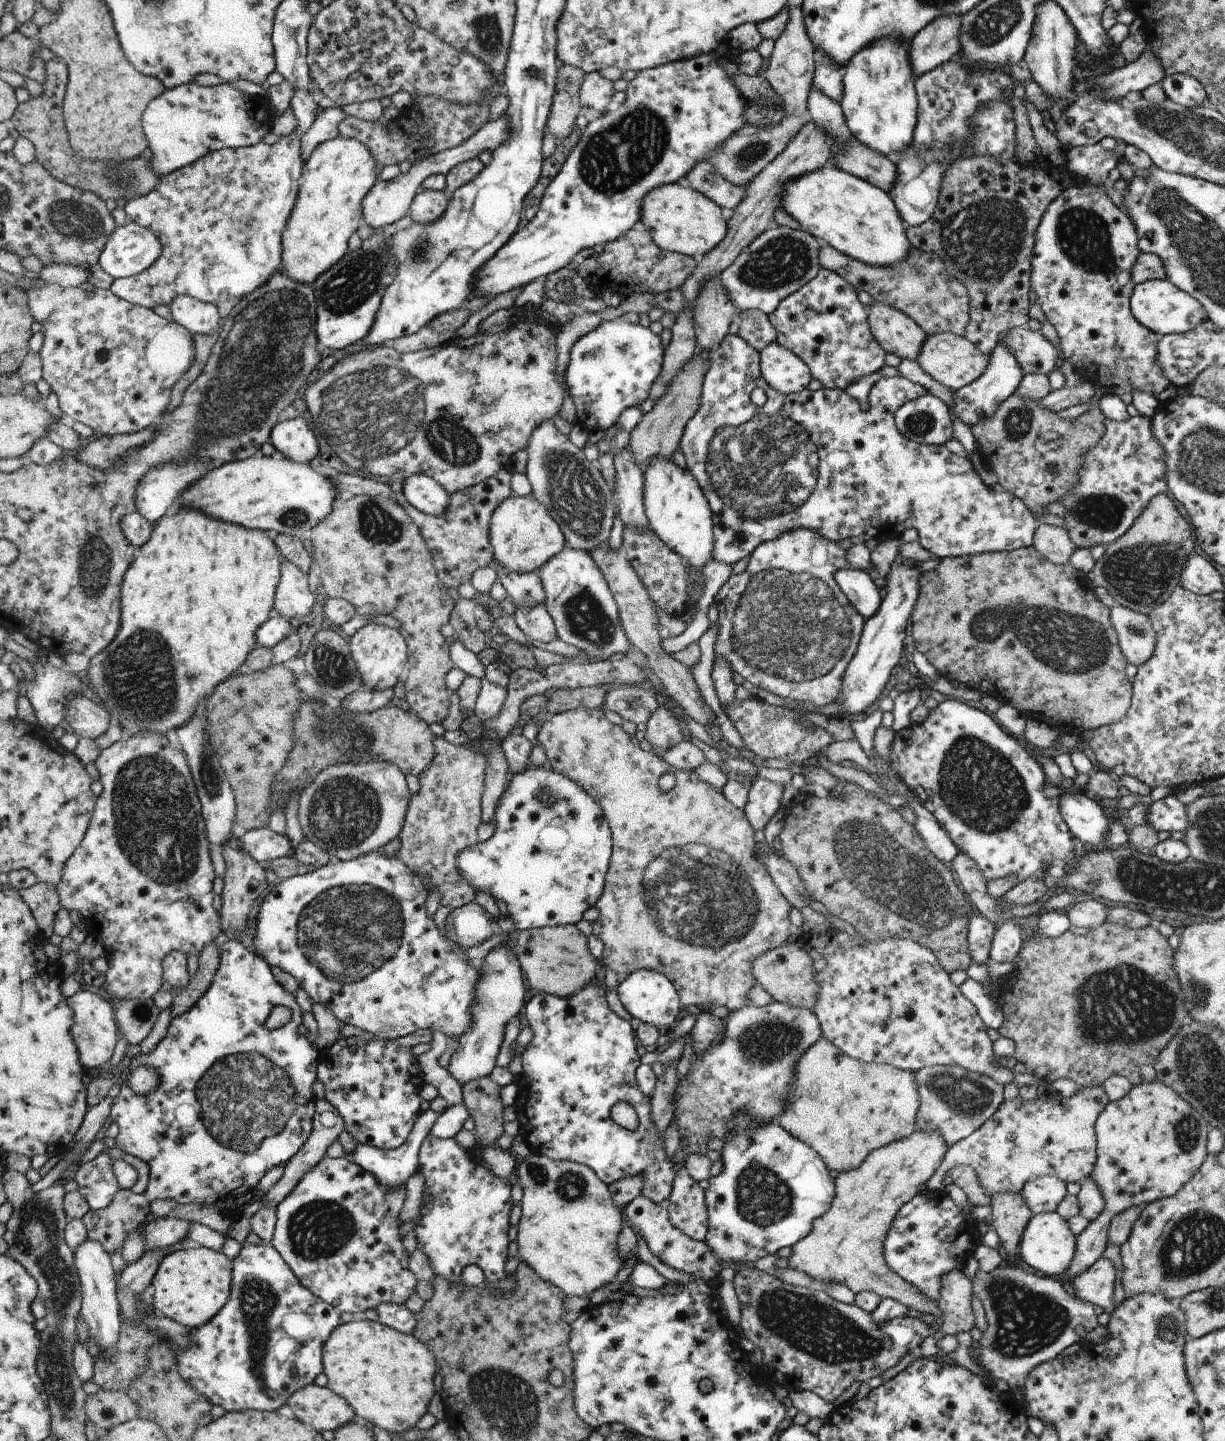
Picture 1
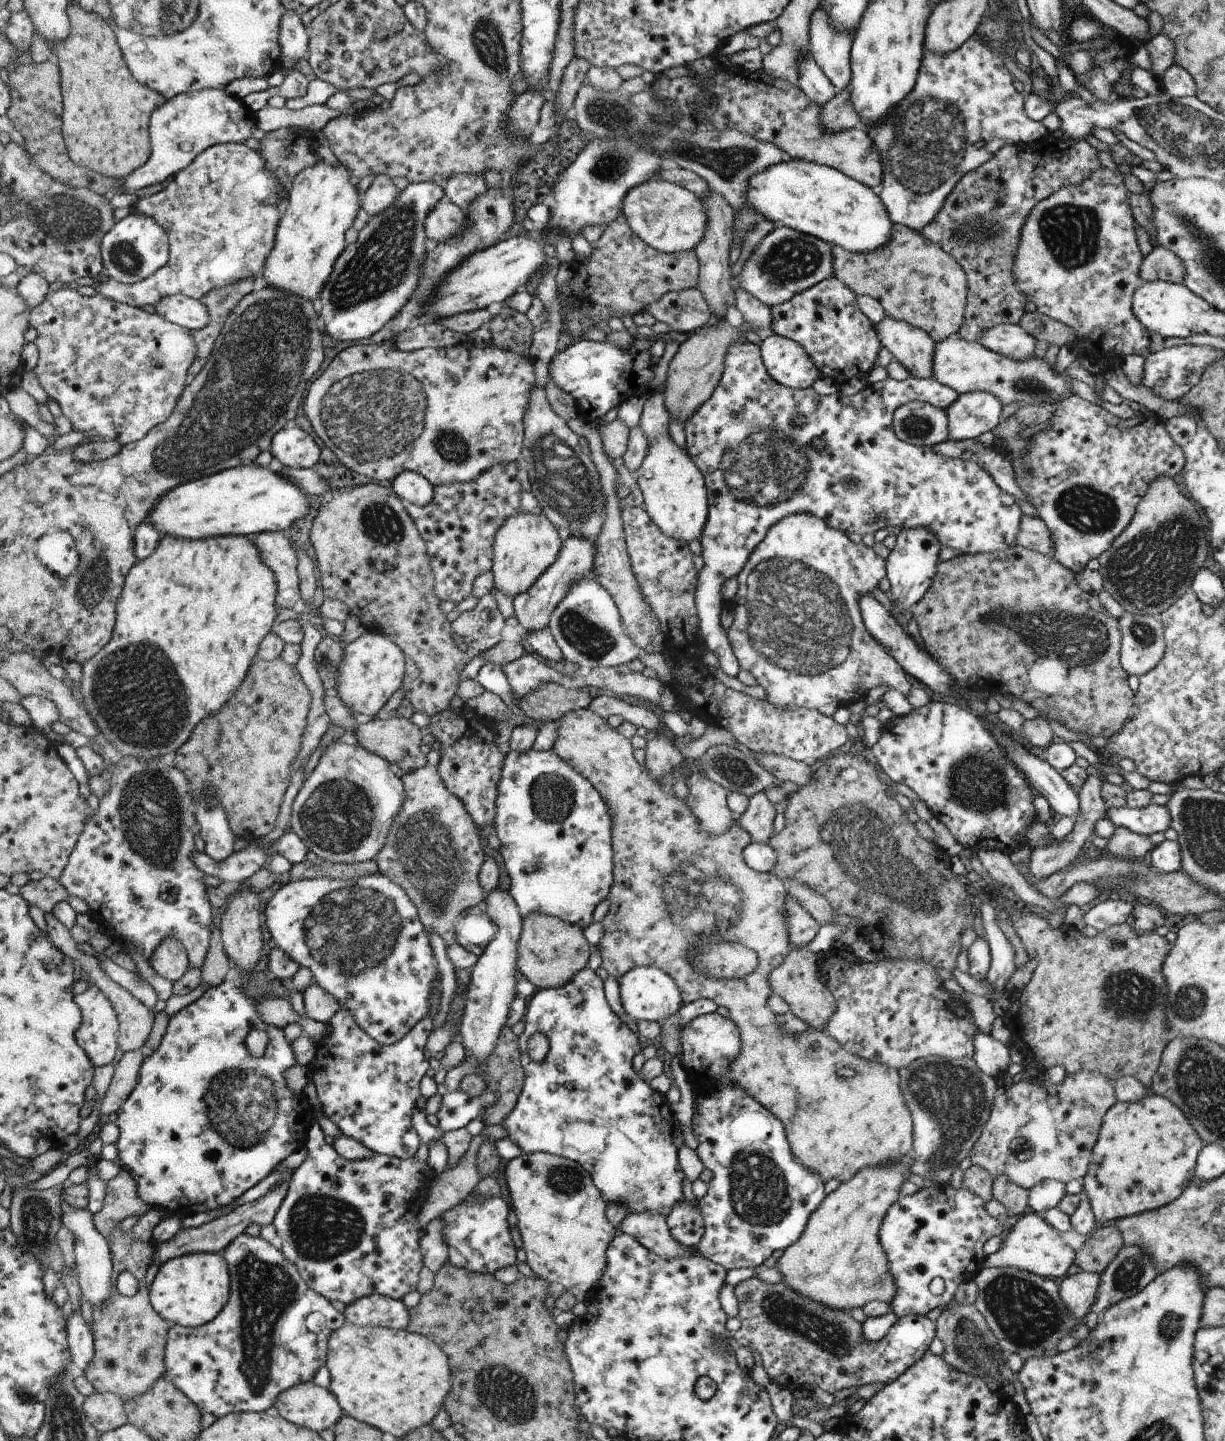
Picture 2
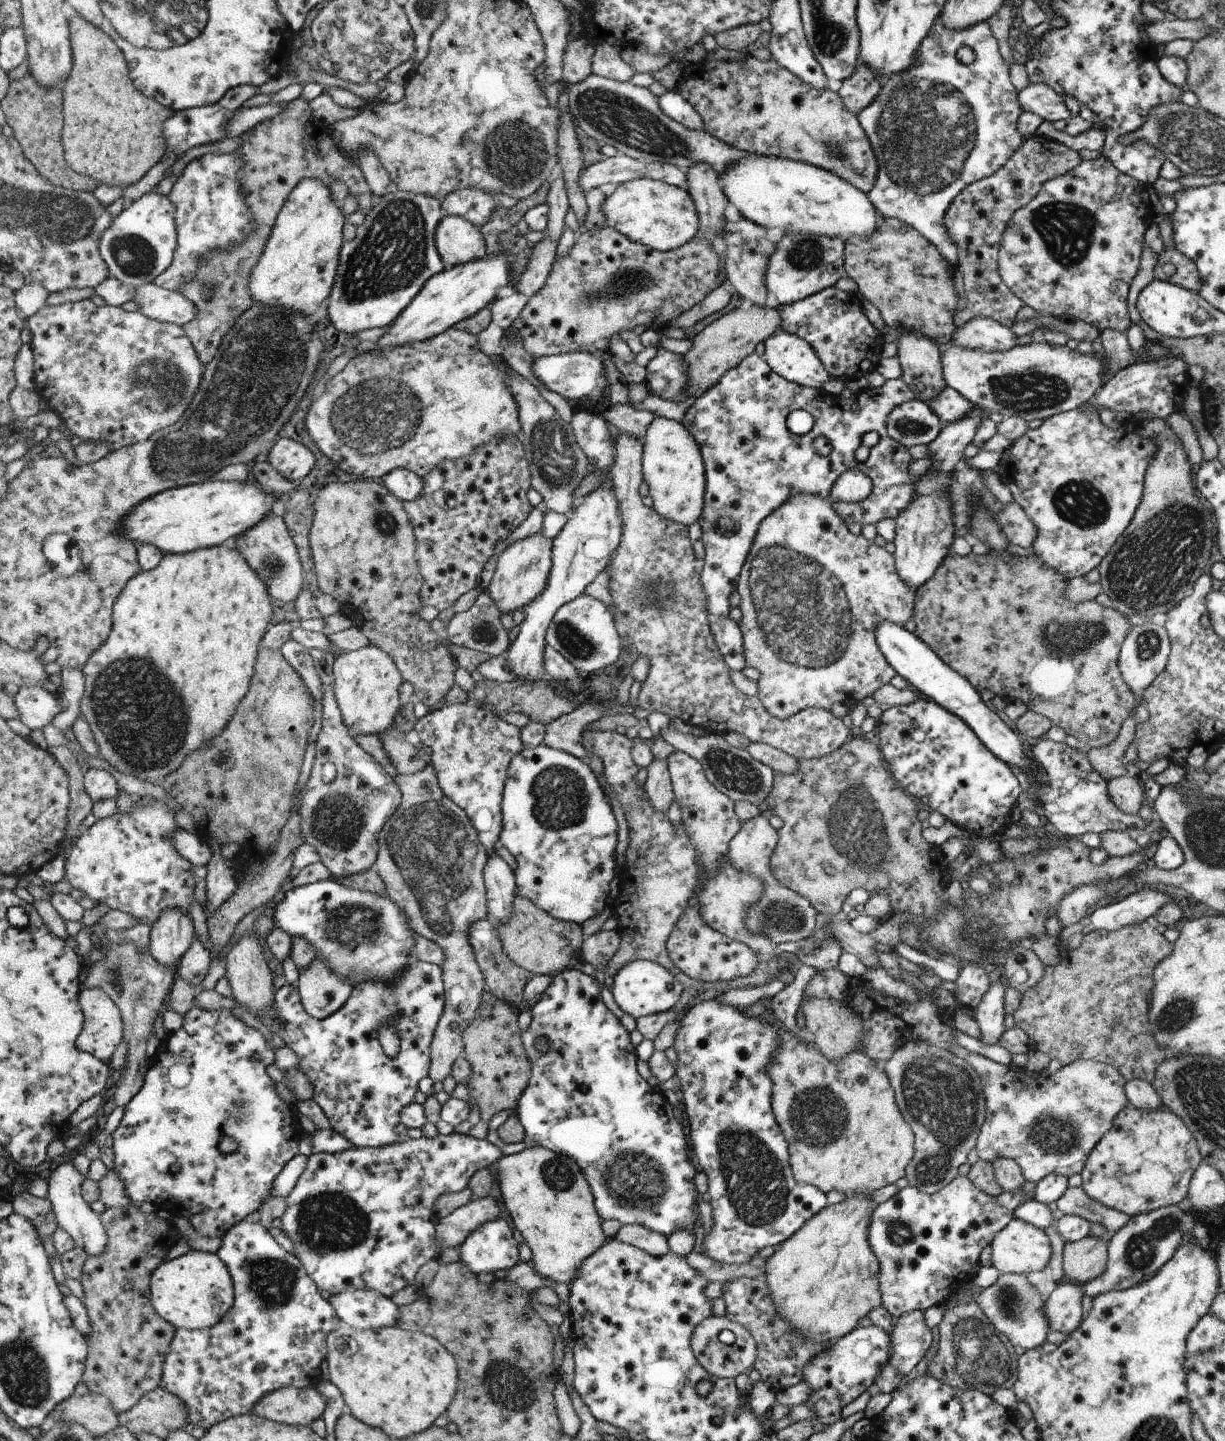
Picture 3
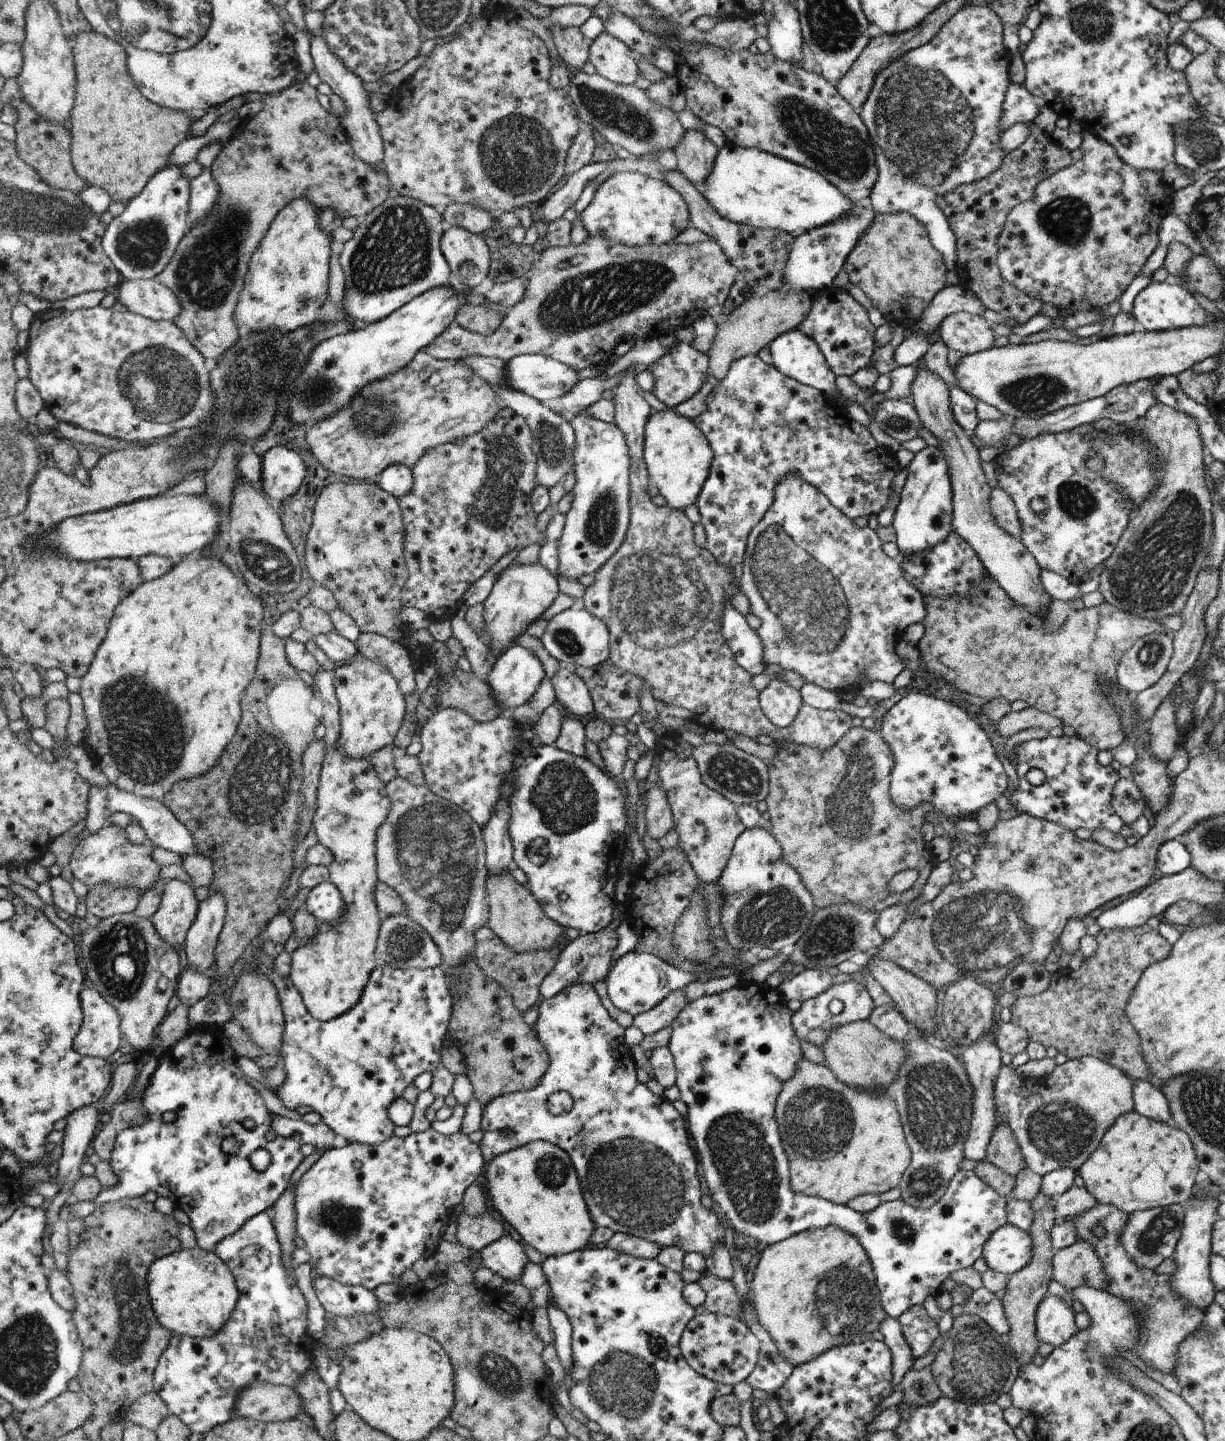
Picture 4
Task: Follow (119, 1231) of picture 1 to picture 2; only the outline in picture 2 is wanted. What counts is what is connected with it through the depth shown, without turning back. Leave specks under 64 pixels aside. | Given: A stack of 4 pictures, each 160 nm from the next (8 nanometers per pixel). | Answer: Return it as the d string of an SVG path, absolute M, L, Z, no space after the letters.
M123 1168L106 1183L105 1201L100 1212L93 1215L97 1231L106 1238L111 1230L128 1216L143 1215L150 1207L138 1196L133 1176Z

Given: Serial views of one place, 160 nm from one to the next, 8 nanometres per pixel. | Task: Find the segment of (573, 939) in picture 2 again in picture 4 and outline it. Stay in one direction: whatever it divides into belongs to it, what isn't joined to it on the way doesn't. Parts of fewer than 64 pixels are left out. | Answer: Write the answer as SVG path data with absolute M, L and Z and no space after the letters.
M509 869L501 873L488 875L489 920L486 926L493 929L501 940L514 949L514 952L548 952L564 938L564 927L554 922L538 904L537 897L529 889L518 883Z

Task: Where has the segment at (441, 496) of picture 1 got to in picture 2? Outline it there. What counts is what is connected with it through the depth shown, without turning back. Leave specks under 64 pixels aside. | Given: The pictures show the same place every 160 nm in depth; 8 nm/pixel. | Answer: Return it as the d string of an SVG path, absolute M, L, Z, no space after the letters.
M404 471L392 480L393 491L407 504L424 506L433 499L433 484L416 471Z

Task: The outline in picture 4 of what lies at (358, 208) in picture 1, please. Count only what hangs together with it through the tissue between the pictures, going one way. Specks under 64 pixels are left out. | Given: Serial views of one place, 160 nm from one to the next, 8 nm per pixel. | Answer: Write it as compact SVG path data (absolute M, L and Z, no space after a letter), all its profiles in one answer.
M306 199L293 200L277 215L260 241L249 262L250 276L245 276L242 300L238 300L238 316L233 316L241 333L264 333L279 331L287 333L307 326L316 320L318 308L328 298L328 258L330 258L330 236L318 228L320 211Z

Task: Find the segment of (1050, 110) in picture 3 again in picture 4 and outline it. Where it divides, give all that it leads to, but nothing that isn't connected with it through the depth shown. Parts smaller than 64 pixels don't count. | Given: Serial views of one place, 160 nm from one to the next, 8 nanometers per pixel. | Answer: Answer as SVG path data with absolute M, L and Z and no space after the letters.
M1009 83L1002 105L1001 130L1008 130L1016 123L1030 123L1044 106L1045 100L1030 94L1026 88Z

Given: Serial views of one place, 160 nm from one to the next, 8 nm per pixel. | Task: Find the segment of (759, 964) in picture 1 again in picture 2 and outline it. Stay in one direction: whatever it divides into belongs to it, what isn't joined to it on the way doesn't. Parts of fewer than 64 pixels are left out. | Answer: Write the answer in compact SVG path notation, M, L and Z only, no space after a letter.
M795 948L787 954L784 962L770 973L769 983L772 992L788 1003L792 1014L801 1017L812 1030L825 1032L824 1026L829 1024L829 1020L837 1012L837 1000L834 992L818 976L819 973L818 954Z

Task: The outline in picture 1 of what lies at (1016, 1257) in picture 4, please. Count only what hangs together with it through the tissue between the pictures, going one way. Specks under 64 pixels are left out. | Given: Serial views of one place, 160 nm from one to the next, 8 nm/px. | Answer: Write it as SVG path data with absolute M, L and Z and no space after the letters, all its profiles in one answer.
M1057 1211L1033 1214L1021 1234L1017 1254L1036 1272L1040 1272L1044 1276L1064 1279L1074 1258L1077 1241L1074 1236L1067 1220L1062 1218Z

